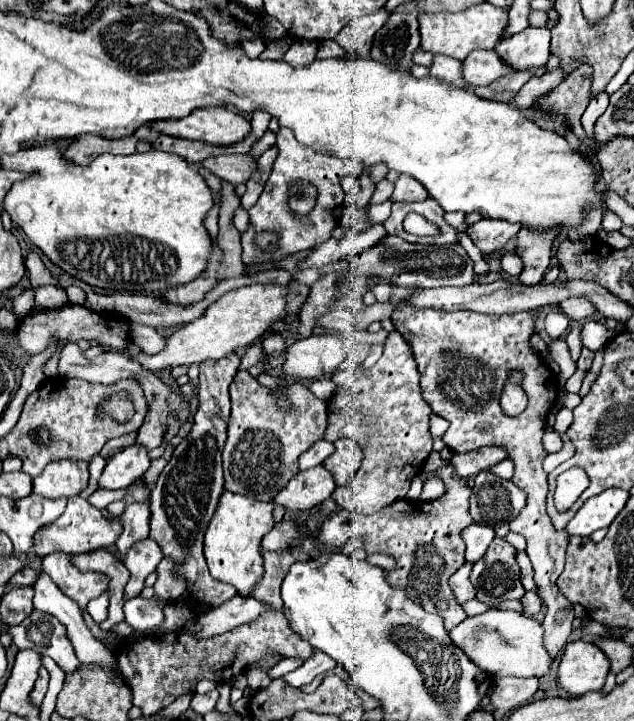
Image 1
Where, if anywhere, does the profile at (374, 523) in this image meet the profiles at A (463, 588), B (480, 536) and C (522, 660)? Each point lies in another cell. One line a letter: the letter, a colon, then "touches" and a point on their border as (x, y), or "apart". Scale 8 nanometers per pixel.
A: touches (450, 586)
B: touches (464, 540)
C: touches (458, 623)

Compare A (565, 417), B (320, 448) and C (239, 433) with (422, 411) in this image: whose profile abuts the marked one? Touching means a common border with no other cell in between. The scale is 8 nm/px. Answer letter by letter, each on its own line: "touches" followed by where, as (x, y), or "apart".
A: apart
B: touches (327, 440)
C: touches (326, 420)

